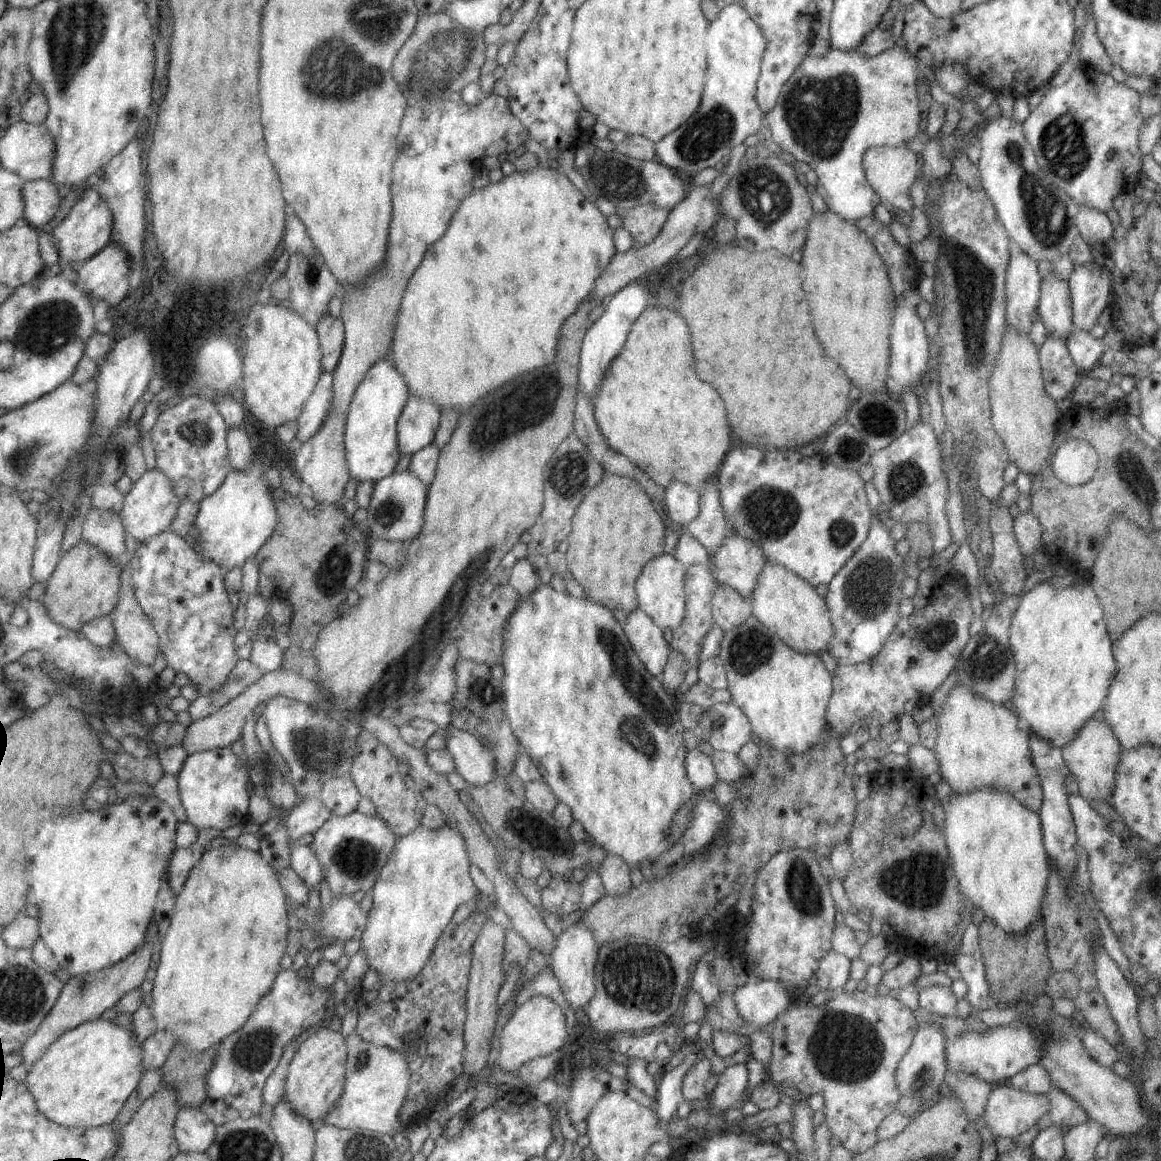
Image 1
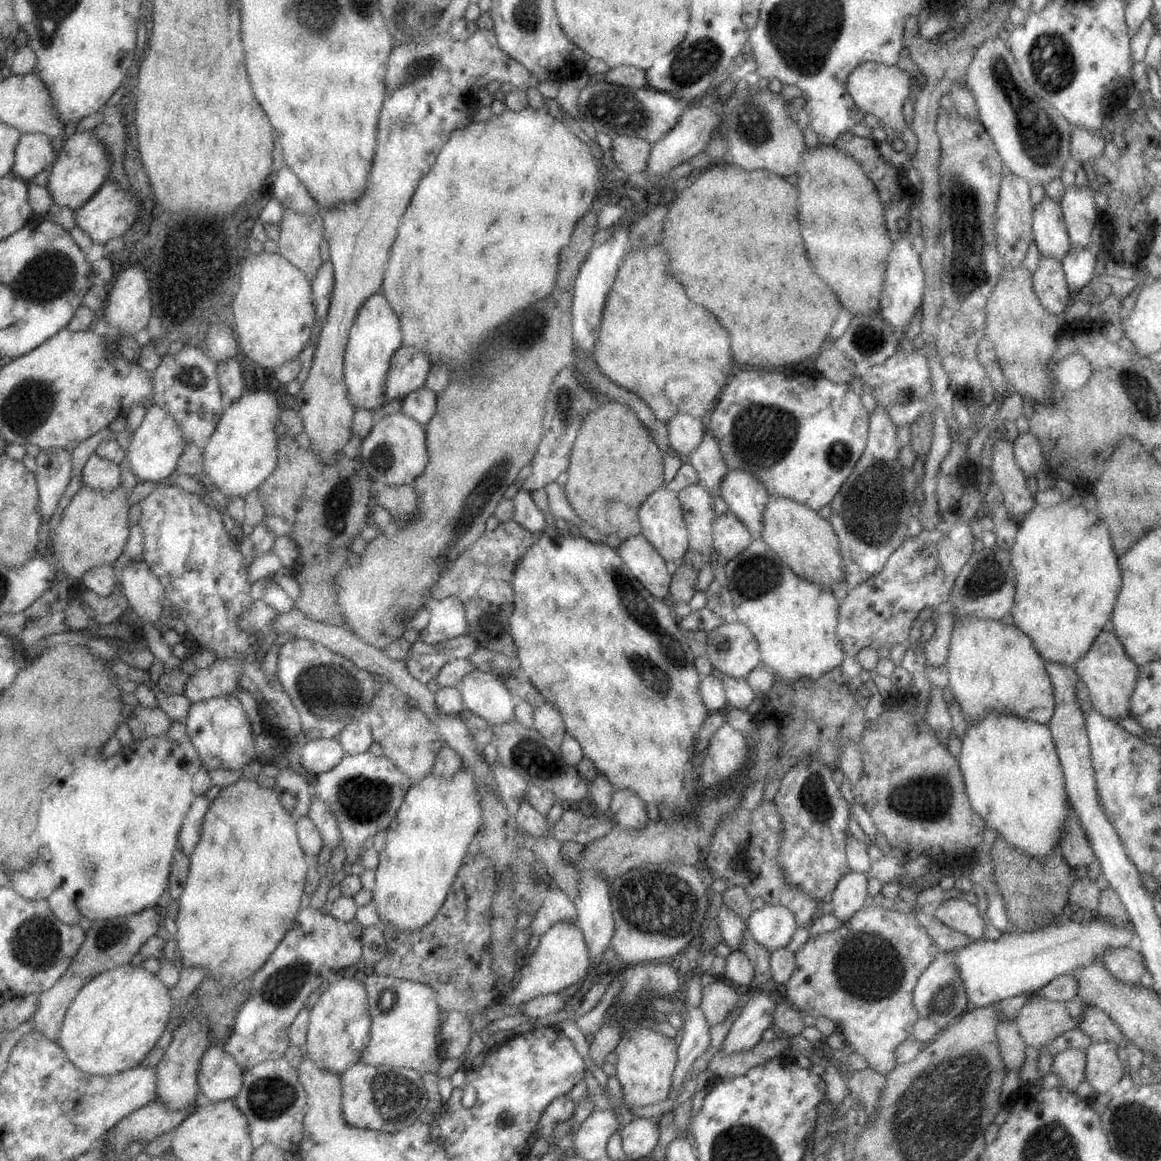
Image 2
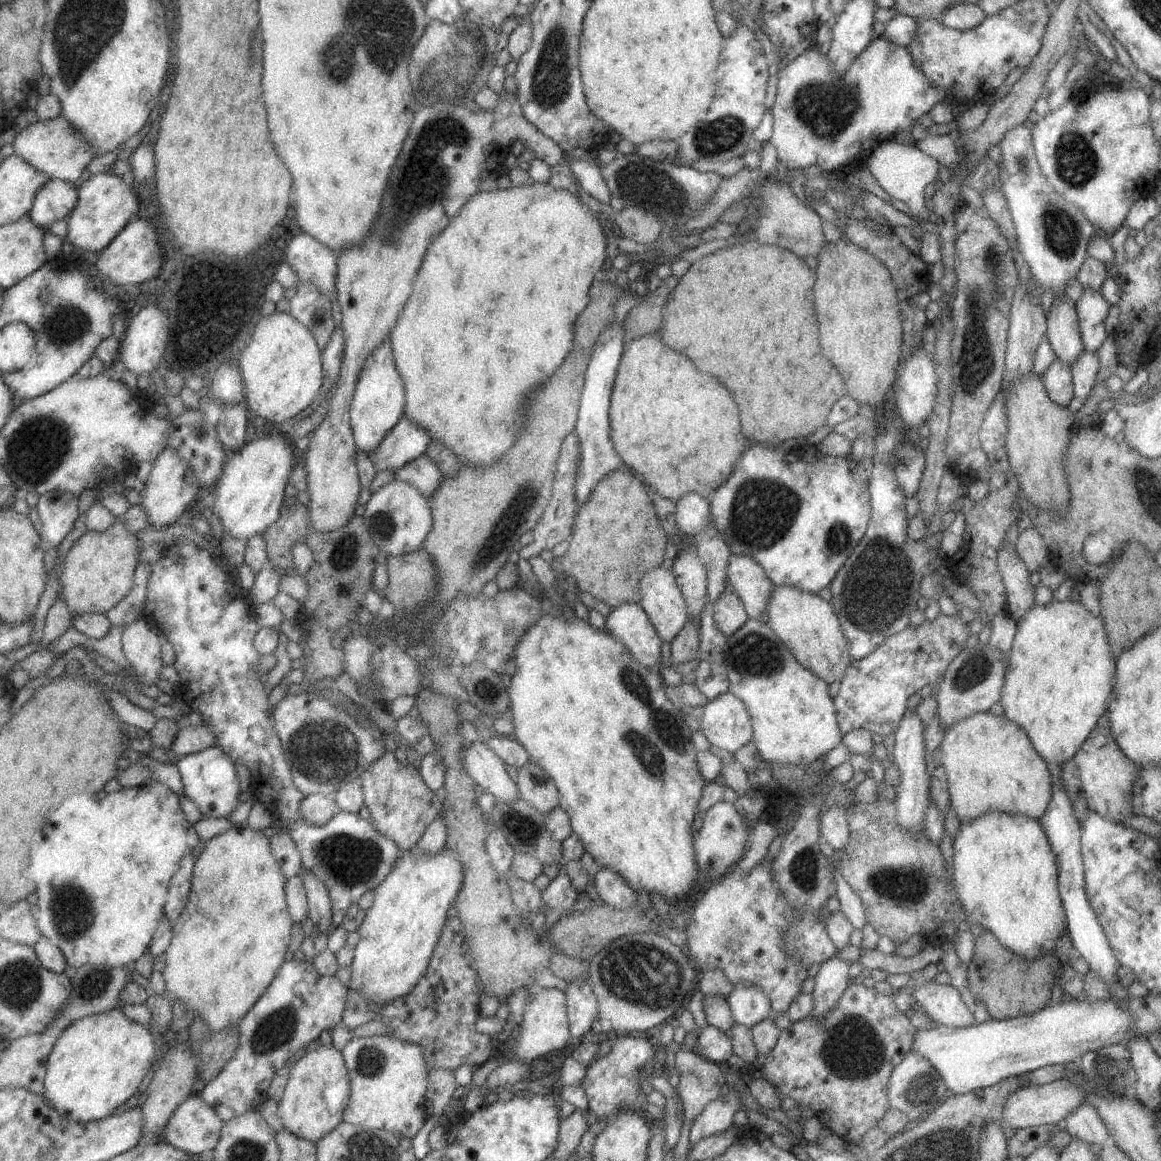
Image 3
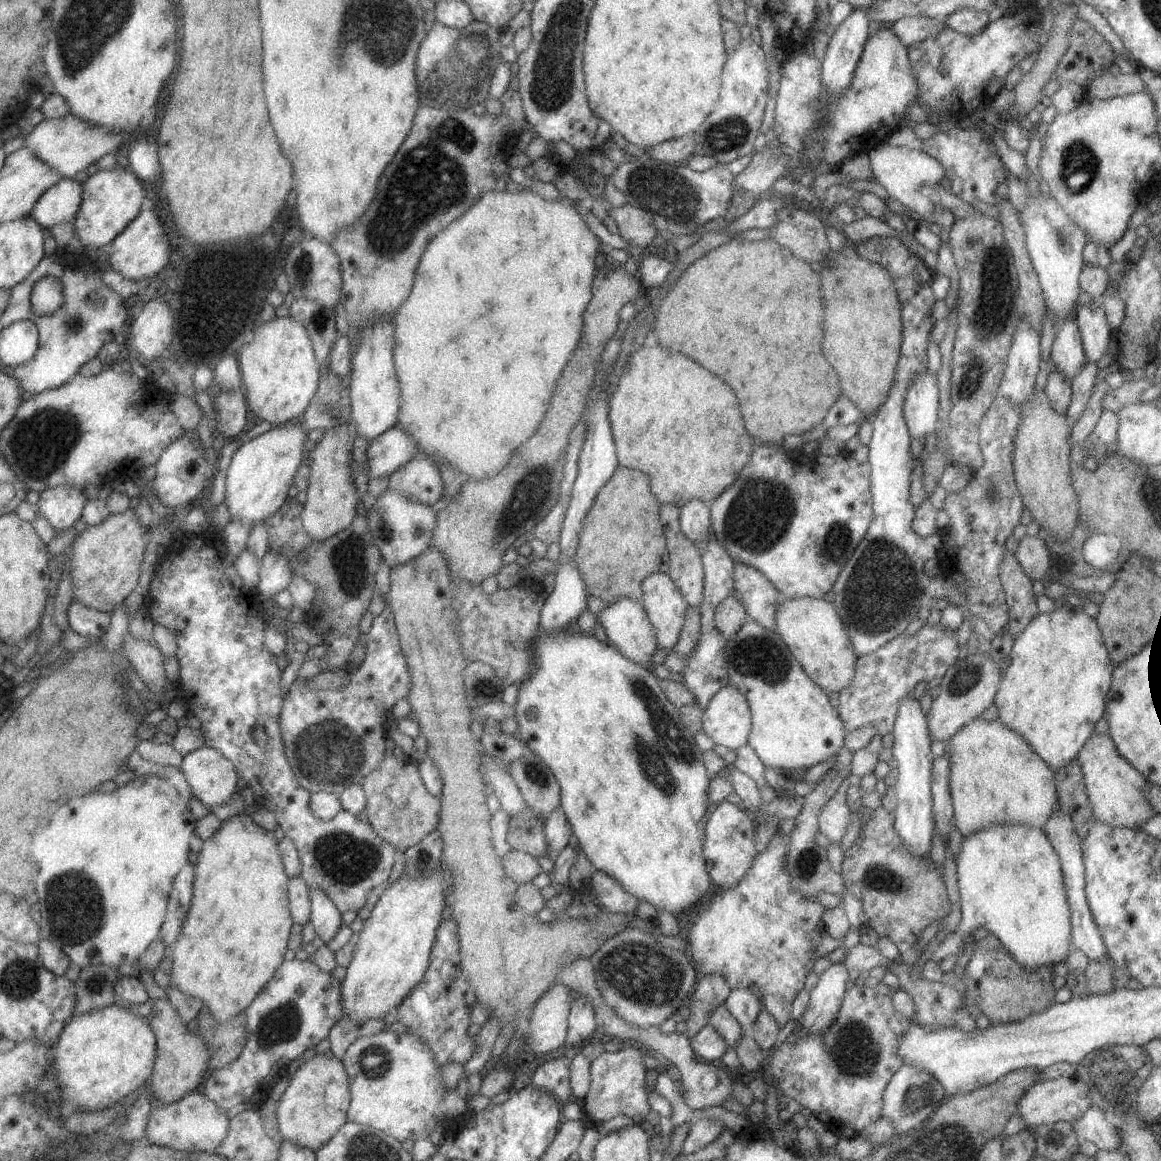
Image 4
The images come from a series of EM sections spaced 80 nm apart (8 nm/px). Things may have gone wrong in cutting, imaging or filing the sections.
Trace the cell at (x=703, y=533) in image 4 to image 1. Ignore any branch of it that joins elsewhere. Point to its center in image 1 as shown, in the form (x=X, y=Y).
(x=681, y=502)

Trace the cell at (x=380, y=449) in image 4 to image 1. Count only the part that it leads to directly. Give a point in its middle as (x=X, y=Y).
(x=419, y=419)

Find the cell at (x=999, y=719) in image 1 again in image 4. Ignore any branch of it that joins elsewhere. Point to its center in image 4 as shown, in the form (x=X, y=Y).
(x=995, y=779)

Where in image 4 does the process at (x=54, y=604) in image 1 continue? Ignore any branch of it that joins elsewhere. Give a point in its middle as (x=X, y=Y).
(x=105, y=562)

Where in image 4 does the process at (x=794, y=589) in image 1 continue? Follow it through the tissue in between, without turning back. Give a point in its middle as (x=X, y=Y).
(x=810, y=627)

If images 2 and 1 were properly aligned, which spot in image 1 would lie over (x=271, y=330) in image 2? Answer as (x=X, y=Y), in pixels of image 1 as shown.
(x=278, y=387)

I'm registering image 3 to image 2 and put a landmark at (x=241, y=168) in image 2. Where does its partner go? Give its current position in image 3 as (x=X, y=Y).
(x=255, y=224)

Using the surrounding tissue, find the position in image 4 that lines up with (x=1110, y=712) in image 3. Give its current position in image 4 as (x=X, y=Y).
(x=1110, y=712)

